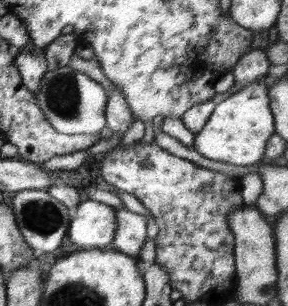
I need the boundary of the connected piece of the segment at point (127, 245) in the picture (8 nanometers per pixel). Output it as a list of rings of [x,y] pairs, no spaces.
[[[114,208],[117,229],[109,248],[136,256],[142,250],[147,237],[146,217],[125,208]]]

